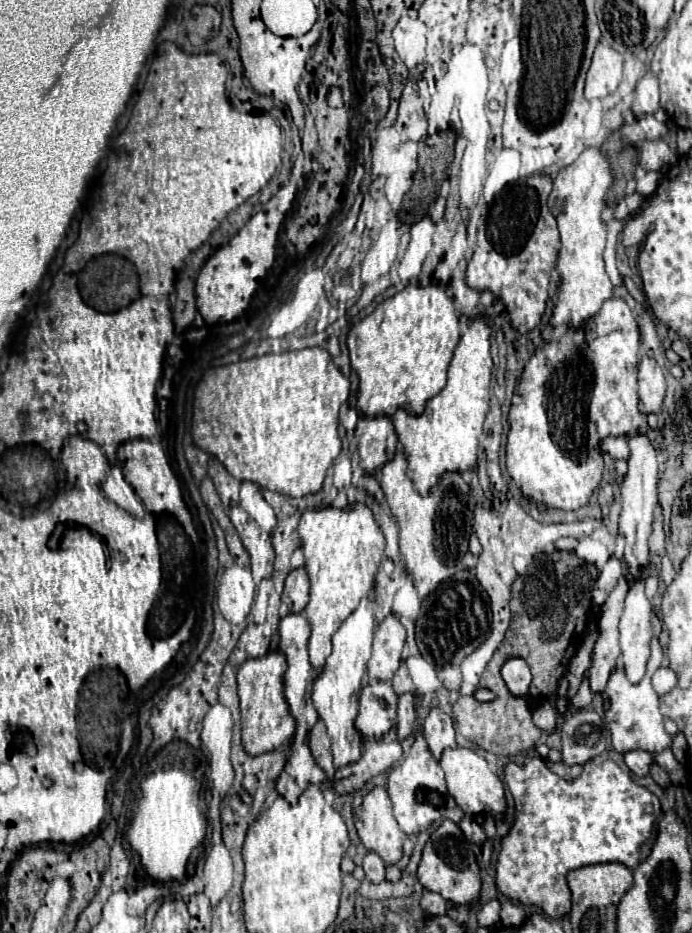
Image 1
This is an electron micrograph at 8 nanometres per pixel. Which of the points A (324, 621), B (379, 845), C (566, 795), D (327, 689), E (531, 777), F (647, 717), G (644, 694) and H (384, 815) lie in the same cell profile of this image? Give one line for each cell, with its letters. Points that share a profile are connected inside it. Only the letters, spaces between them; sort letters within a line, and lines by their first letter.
A
B H
C E
D
F G

